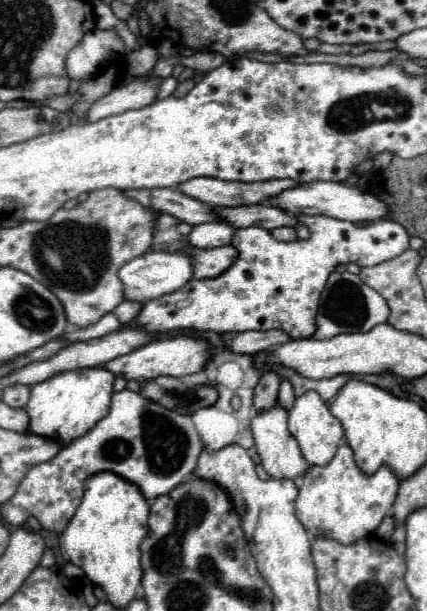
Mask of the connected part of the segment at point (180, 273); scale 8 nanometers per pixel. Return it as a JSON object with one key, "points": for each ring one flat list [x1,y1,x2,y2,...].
{"points":[[148,251,132,261,128,261,118,271,118,279,124,285,124,299,126,301,138,301,146,303,150,299,168,295,178,291,186,285,186,281,192,279,192,261,184,253,168,253,168,251]]}

